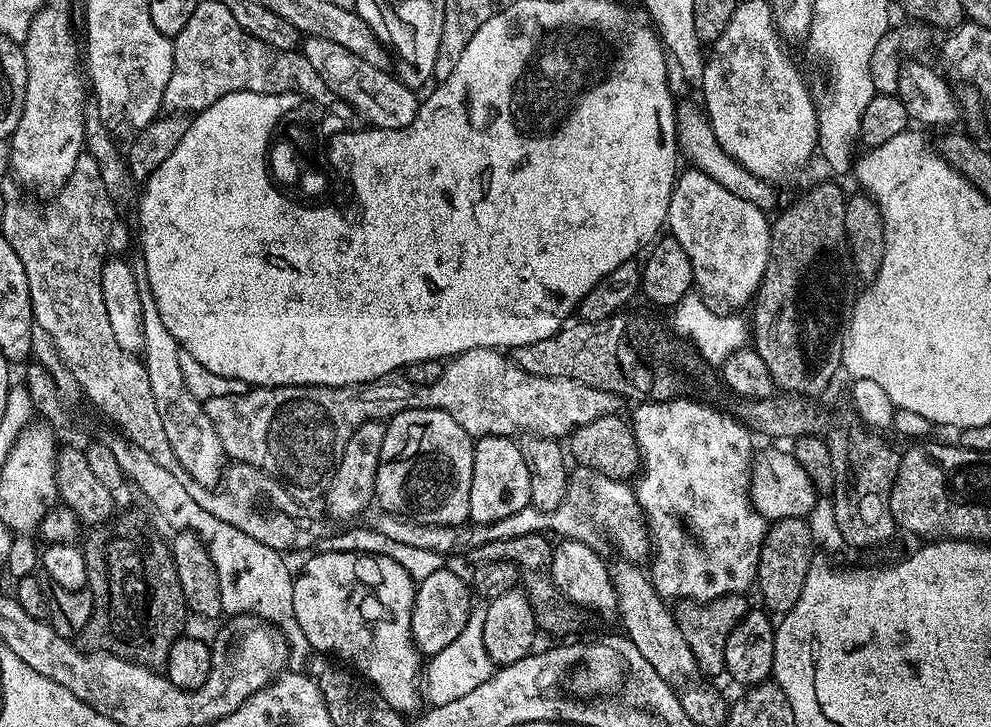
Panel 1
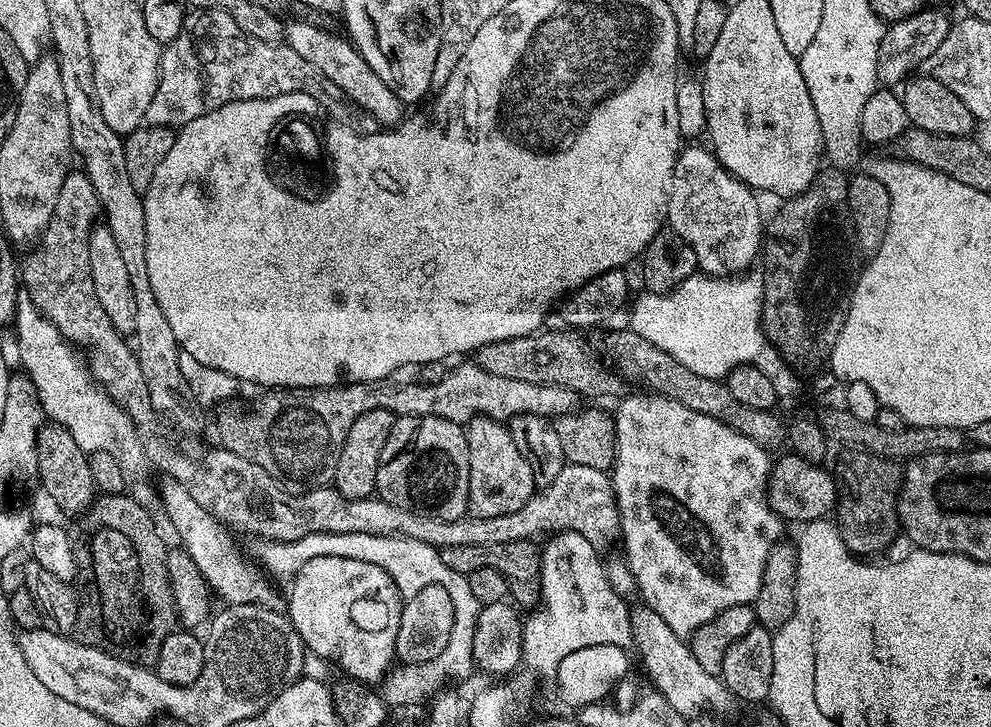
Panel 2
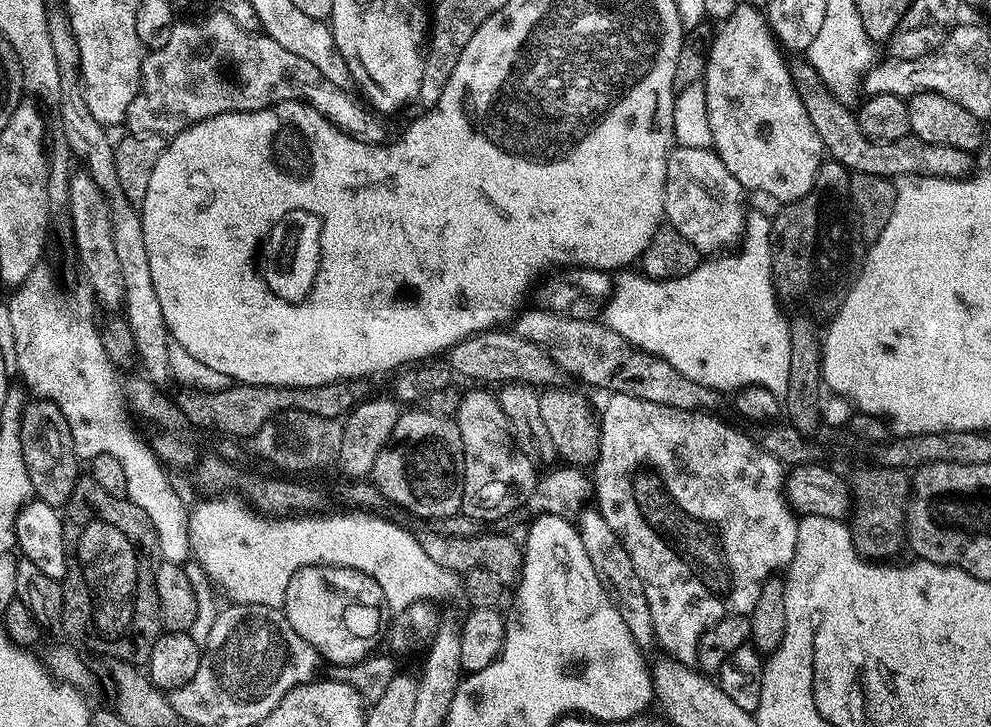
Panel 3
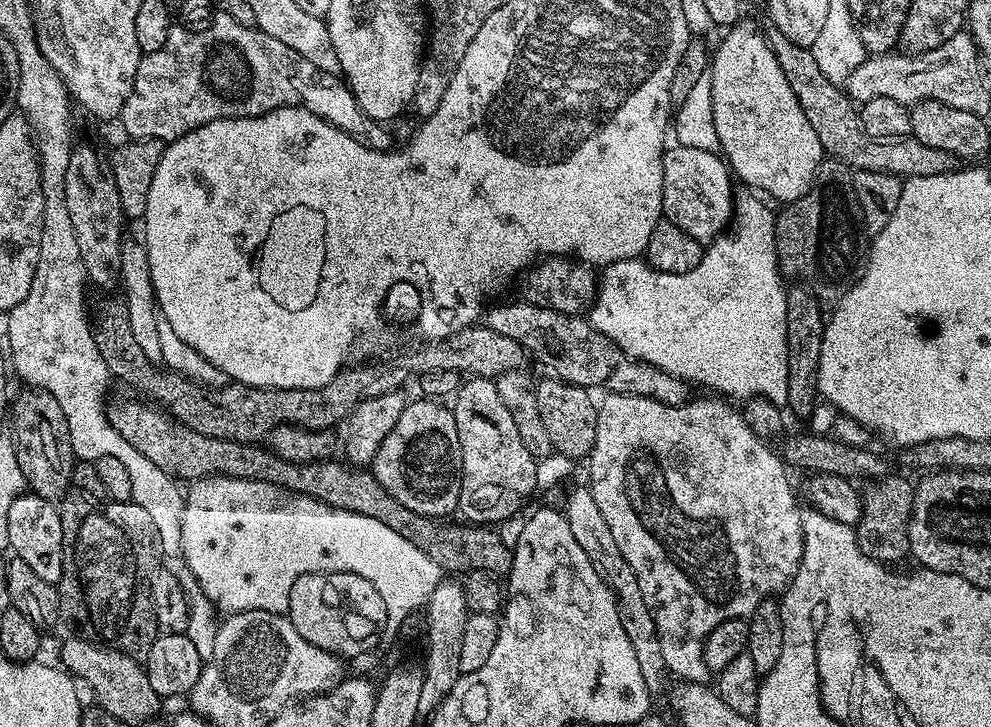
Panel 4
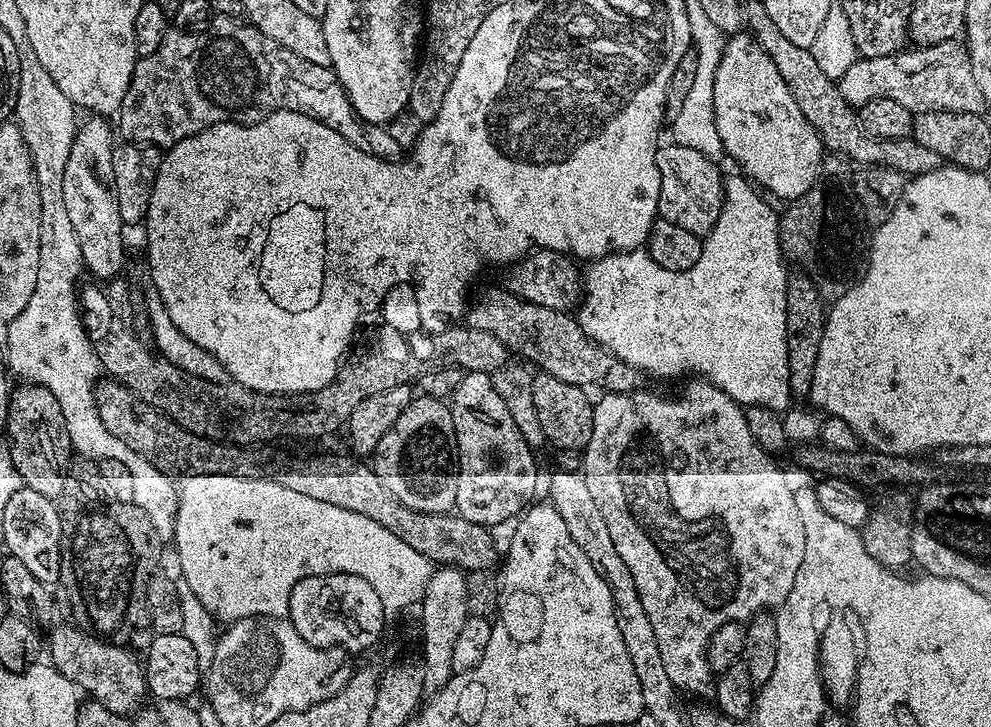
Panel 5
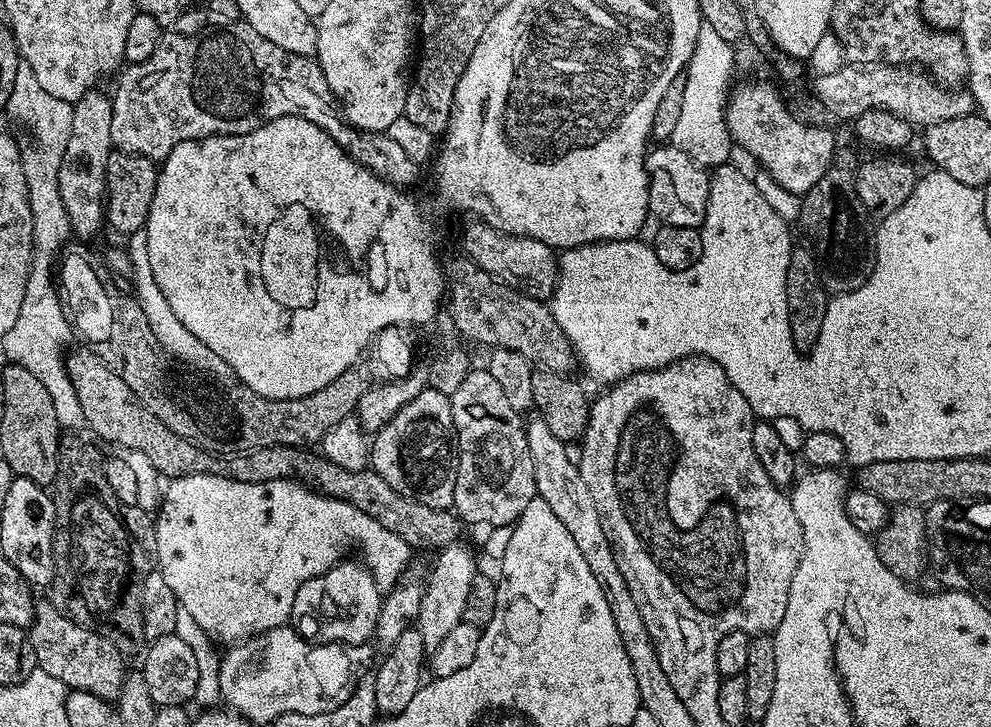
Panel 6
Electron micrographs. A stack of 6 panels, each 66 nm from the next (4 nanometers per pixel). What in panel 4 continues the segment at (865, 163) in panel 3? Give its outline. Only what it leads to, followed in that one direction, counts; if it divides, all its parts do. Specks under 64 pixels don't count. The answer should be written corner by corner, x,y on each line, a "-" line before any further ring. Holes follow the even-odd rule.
771,23
763,29
762,35
774,50
778,66
782,66
782,74
786,74
786,82
790,82
790,90
794,90
798,106
802,106
802,114
806,114
810,126
814,126
818,142
822,142
825,153
831,159
840,160
857,172
874,170
901,178
946,174
957,167
957,157
946,150
934,150
934,146
918,142
911,134
897,140
875,140
867,136
860,124
860,114
854,107
852,97
837,84
830,82
826,74
822,74
811,48
803,48
790,42
790,38
786,38
786,34
782,34
782,30

